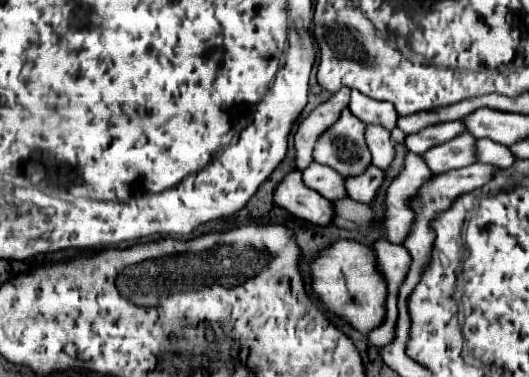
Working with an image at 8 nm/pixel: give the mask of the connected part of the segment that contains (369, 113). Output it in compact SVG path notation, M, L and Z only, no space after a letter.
M351 90L349 110L361 122L365 122L365 124L381 124L387 130L393 130L395 128L395 122L397 122L397 114L395 114L391 102L373 100L373 98L361 94L359 90Z

